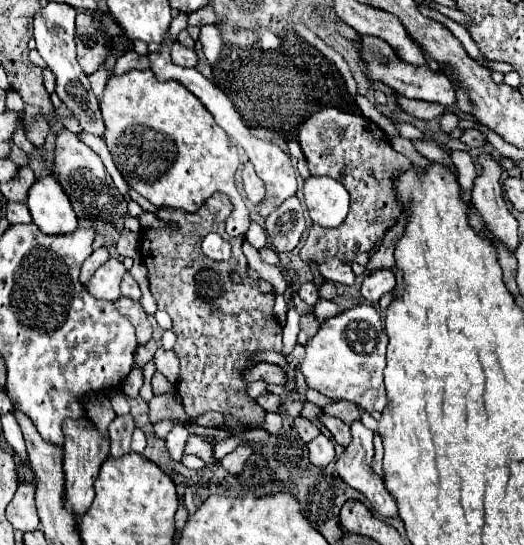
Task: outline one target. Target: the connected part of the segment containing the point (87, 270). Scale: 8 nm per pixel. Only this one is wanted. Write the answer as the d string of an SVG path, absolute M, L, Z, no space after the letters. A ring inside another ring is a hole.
M101 247L101 249L95 249L89 257L87 257L87 261L83 263L83 267L81 267L81 273L79 273L79 281L83 283L83 285L87 285L89 283L89 279L91 279L91 275L105 263L109 259L109 253L107 253L107 249L105 247Z

